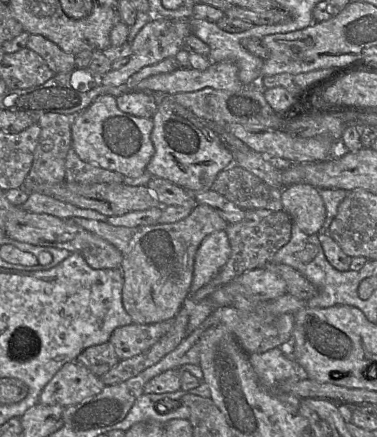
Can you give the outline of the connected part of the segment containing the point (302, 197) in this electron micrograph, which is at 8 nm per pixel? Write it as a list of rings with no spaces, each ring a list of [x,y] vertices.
[[[299,183],[282,189],[283,210],[307,235],[318,235],[326,219],[326,208],[318,189]]]

